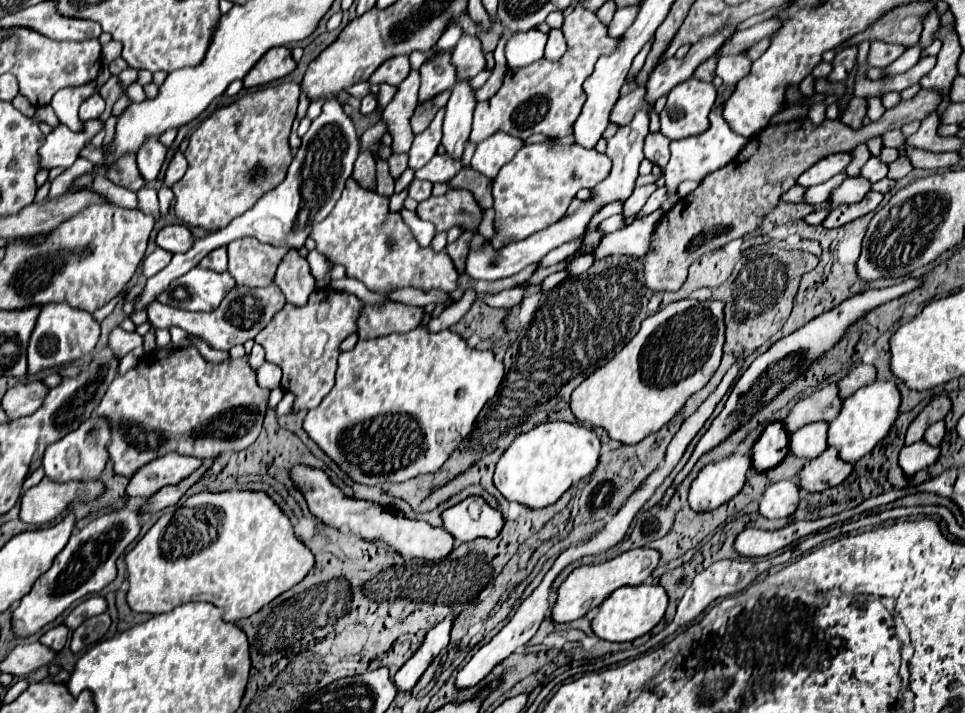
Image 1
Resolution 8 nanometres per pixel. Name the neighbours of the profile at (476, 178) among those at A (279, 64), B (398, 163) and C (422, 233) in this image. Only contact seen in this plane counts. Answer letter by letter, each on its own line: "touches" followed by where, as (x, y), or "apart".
A: apart
B: apart
C: apart

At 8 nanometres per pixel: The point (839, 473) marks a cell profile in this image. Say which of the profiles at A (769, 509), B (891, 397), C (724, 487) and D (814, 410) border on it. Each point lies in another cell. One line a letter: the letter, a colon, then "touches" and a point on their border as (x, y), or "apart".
A: touches (799, 484)
B: touches (840, 455)
C: apart
D: apart

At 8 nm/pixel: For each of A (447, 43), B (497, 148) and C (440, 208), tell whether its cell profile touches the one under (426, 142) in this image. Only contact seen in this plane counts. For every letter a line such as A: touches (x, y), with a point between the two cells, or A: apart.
A: apart
B: apart
C: apart

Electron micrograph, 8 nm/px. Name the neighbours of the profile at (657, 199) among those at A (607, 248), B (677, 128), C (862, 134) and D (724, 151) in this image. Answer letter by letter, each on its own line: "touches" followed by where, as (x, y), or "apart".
A: touches (651, 213)
B: apart
C: touches (672, 205)
D: touches (666, 190)

